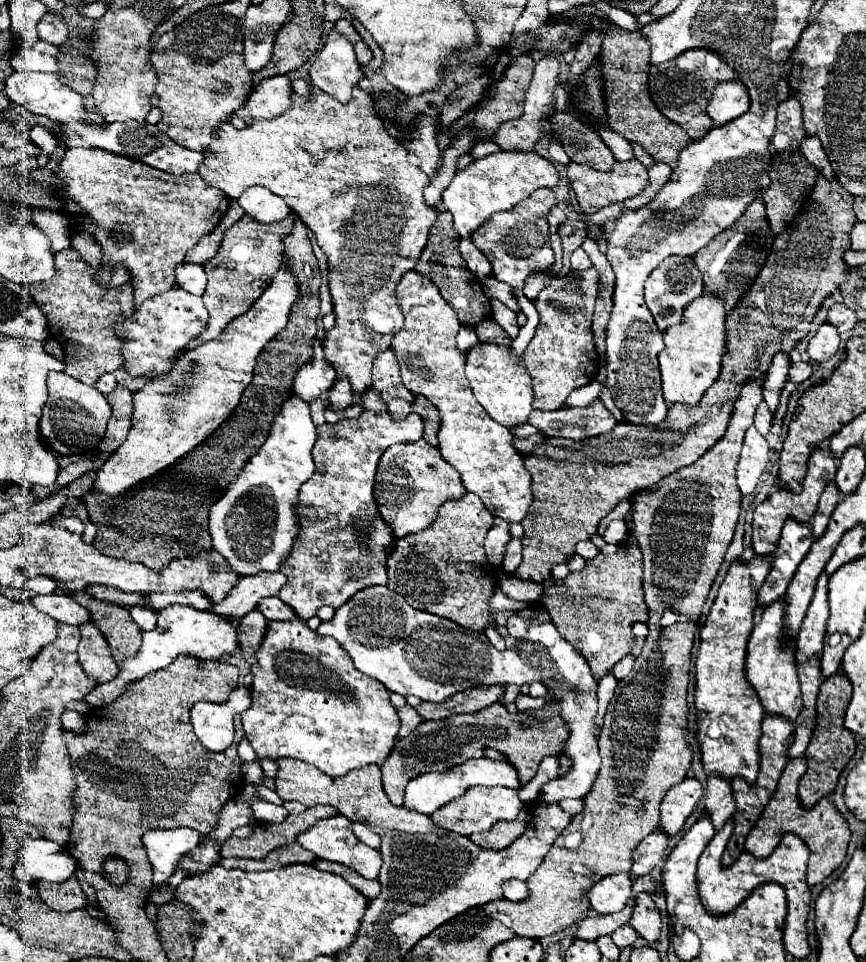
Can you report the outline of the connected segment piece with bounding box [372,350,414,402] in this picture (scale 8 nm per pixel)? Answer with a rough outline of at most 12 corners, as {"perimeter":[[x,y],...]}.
{"perimeter":[[392,350],[376,356],[372,386],[380,390],[382,402],[408,398],[400,380],[400,368]]}

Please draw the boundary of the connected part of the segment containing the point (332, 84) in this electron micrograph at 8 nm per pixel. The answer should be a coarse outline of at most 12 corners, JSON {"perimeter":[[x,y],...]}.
{"perimeter":[[336,28],[310,66],[310,82],[346,104],[364,78]]}

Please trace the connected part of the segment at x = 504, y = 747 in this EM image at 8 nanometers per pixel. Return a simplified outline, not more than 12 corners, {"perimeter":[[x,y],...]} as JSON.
{"perimeter":[[560,706],[422,722],[396,740],[384,792],[402,806],[406,784],[494,748],[528,784],[560,756],[570,728]]}

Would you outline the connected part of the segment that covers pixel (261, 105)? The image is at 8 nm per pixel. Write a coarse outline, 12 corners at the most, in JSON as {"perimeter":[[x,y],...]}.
{"perimeter":[[290,76],[254,86],[236,114],[268,120],[292,106]]}

